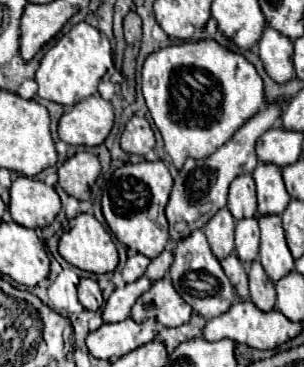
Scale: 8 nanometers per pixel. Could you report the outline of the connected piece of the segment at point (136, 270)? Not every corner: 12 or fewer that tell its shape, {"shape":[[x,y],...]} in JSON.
{"shape":[[138,252],[128,254],[124,282],[136,282],[142,278],[150,260]]}

